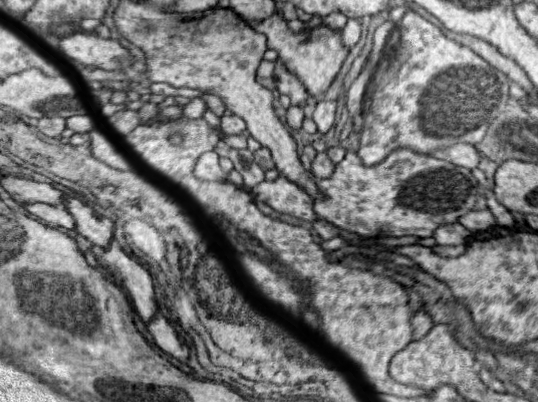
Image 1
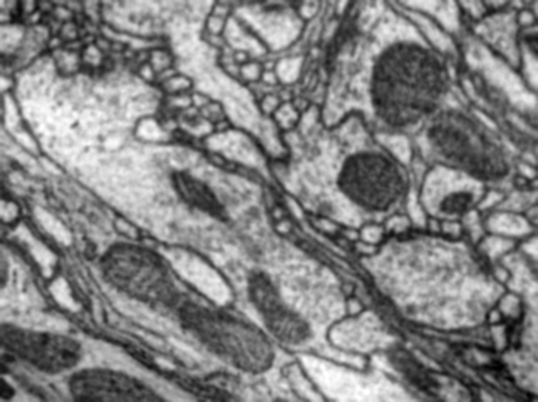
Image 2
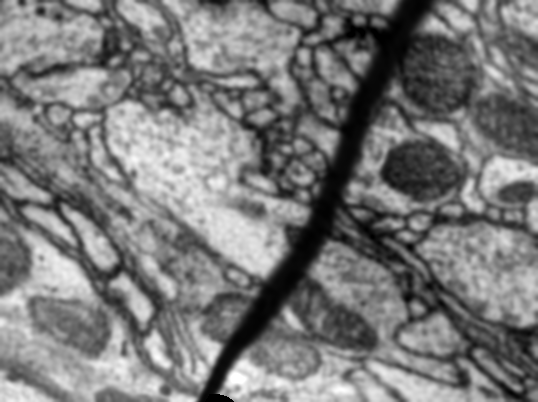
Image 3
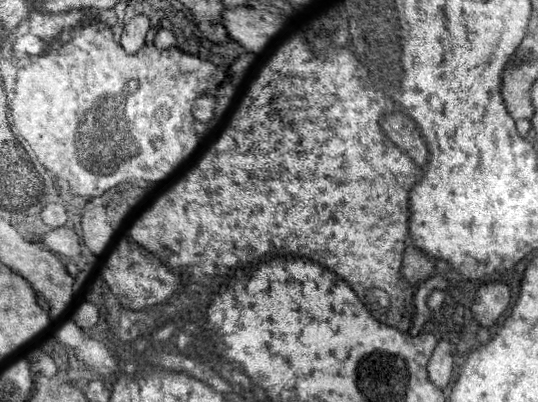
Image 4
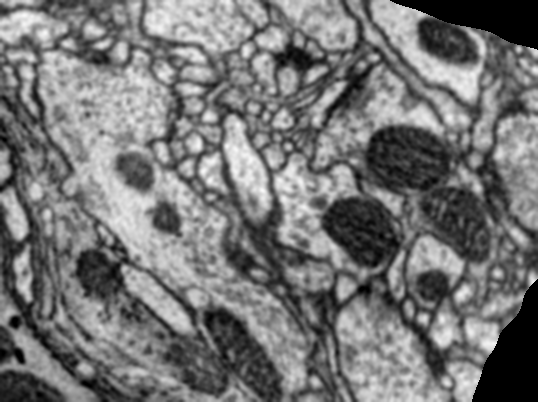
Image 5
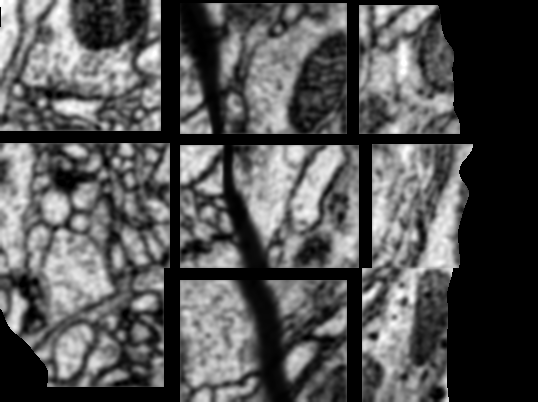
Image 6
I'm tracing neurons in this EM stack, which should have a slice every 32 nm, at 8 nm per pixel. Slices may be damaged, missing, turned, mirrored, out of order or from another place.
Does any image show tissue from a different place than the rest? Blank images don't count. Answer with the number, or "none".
4

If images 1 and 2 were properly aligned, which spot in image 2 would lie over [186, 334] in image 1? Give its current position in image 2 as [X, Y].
[84, 297]

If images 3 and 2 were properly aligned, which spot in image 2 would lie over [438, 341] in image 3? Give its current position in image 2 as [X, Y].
[361, 338]

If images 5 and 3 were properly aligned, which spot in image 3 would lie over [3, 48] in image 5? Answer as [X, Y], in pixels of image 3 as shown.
[70, 114]

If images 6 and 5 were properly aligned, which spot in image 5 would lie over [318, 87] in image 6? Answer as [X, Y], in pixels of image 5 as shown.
[246, 357]

